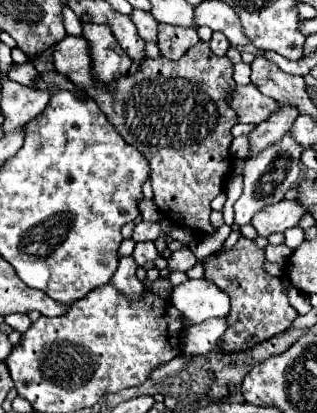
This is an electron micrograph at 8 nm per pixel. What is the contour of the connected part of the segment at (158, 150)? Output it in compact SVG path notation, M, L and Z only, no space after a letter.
M67 35L63 41L55 45L53 53L55 69L81 87L87 95L95 99L101 111L107 115L117 133L131 145L135 145L145 159L149 161L149 177L153 183L153 201L161 207L161 215L171 223L201 231L213 233L213 225L209 221L211 207L209 203L223 191L223 181L231 177L233 163L229 161L229 145L233 141L231 127L237 123L237 113L229 105L229 95L233 93L233 63L227 57L213 55L209 43L199 41L191 47L179 61L171 61L165 57L149 59L145 57L133 75L123 75L115 79L115 85L99 85L91 71L91 47L81 37Z

